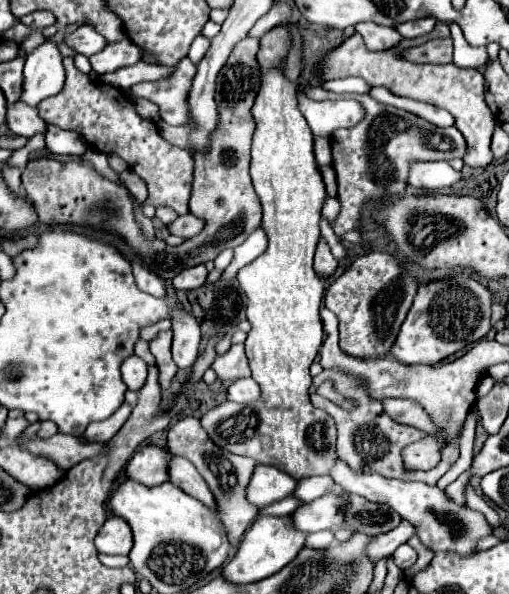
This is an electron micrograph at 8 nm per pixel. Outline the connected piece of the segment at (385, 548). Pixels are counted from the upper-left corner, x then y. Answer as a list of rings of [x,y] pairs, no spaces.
[[[402,521],[396,529],[392,529],[388,533],[382,533],[380,537],[374,537],[374,541],[366,547],[366,553],[376,563],[382,557],[392,555],[396,551],[396,547],[406,543],[412,535],[416,535],[416,527],[412,523],[408,523],[408,521]]]

